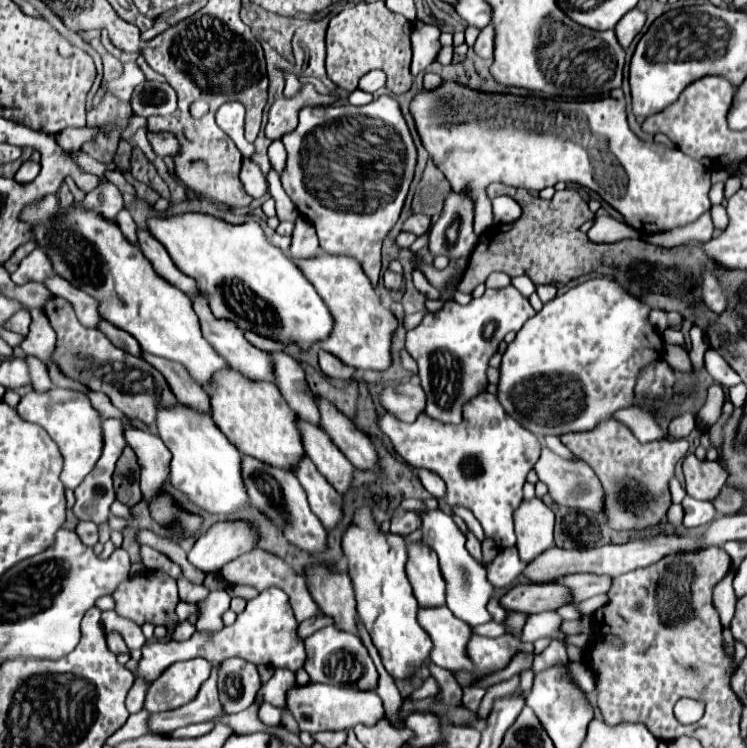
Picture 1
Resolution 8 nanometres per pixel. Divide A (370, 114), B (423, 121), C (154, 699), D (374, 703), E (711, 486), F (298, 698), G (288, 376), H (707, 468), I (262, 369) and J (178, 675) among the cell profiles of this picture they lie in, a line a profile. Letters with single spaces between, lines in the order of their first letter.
A
B
C J
D F
E H
G
I

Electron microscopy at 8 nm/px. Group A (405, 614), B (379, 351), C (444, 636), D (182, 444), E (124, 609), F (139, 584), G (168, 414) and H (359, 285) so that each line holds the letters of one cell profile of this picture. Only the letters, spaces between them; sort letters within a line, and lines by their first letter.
A
B H
C
D G
E F

